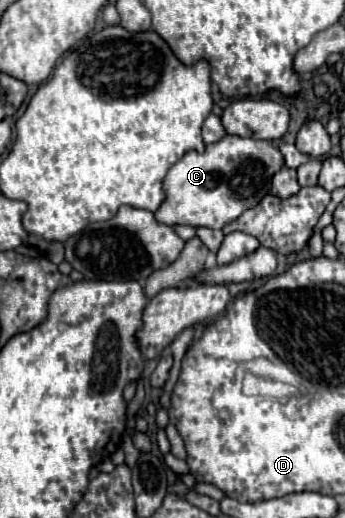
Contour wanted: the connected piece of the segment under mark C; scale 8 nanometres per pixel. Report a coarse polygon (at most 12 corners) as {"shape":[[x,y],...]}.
{"shape":[[226,134],[164,178],[156,220],[224,228],[270,192],[284,156]]}

